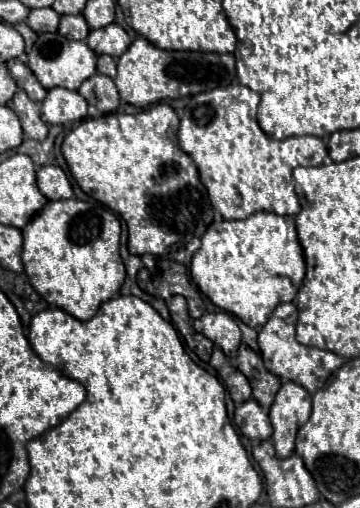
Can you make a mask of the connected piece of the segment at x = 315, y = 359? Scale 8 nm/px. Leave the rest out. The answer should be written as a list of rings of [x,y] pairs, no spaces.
[[[281,303],[271,313],[269,321],[259,329],[259,351],[261,351],[265,367],[273,375],[295,381],[295,383],[303,385],[309,393],[315,393],[329,379],[329,375],[335,373],[343,365],[343,359],[327,349],[305,347],[305,345],[297,343],[295,325],[297,325],[297,307],[293,303]]]

